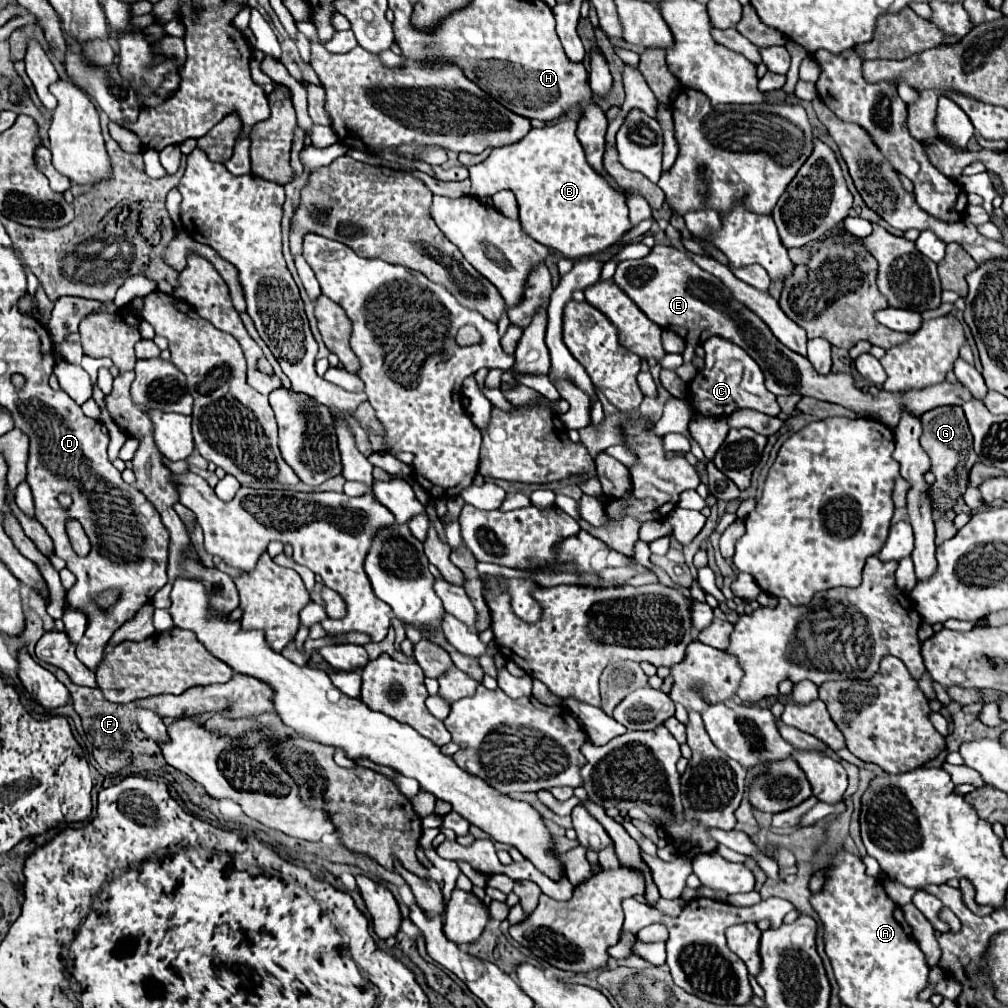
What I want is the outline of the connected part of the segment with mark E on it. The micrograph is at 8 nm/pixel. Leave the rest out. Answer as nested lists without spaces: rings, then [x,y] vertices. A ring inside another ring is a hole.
[[[654,246],[652,252],[640,260],[624,260],[618,262],[616,274],[612,278],[632,300],[634,304],[658,326],[672,330],[680,334],[686,340],[684,350],[684,364],[692,362],[694,348],[700,346],[710,336],[722,336],[740,348],[744,348],[762,368],[766,378],[766,388],[780,394],[800,394],[810,396],[816,400],[826,400],[840,404],[854,412],[868,412],[876,414],[880,422],[886,426],[896,426],[900,420],[902,408],[906,408],[912,414],[924,414],[932,408],[946,406],[946,404],[958,404],[962,406],[972,396],[962,384],[948,384],[942,382],[938,386],[928,386],[922,390],[908,390],[902,394],[890,394],[880,390],[880,394],[864,394],[854,386],[854,378],[850,374],[826,374],[820,376],[808,362],[806,356],[794,354],[790,348],[786,348],[772,332],[770,328],[744,304],[732,298],[728,288],[714,278],[712,274],[704,272],[700,266],[696,266],[684,252],[674,250],[674,246]]]

